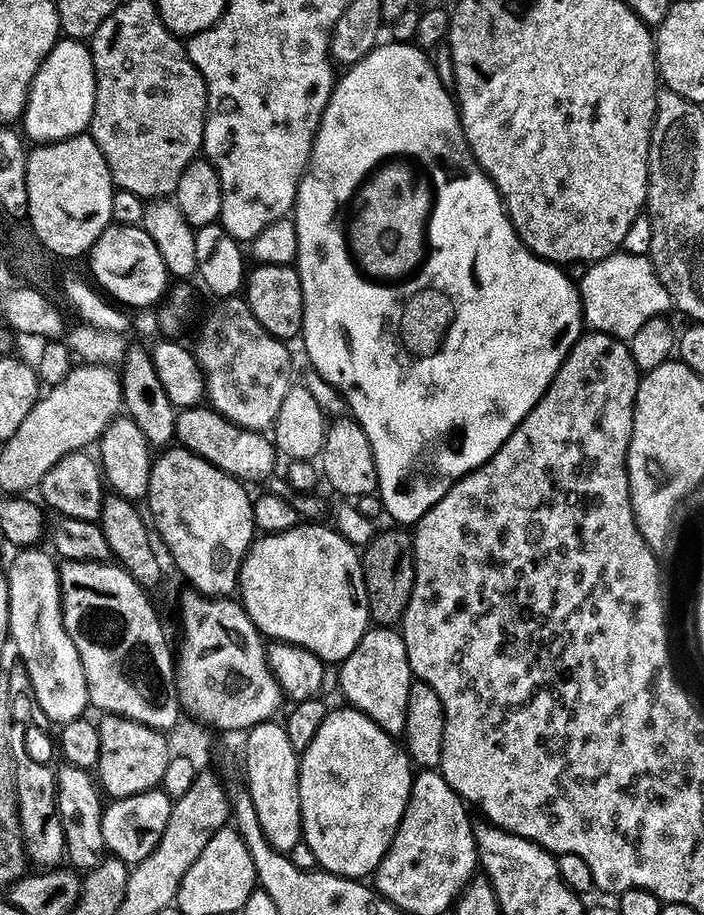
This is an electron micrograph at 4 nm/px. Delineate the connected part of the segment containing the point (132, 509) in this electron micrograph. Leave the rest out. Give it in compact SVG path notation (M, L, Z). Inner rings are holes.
M115 494L105 495L102 527L111 555L137 579L147 591L160 590L174 601L185 587L184 575L178 570L174 558L166 550L158 550L152 542L151 529L147 528L135 503ZM116 557L118 558L116 558Z

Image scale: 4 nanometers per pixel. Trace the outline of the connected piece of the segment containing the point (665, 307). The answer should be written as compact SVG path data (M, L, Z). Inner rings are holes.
M617 254L591 265L578 287L585 325L593 332L630 342L642 326L652 319L667 317L668 311L673 311L674 296L646 257L624 255Z

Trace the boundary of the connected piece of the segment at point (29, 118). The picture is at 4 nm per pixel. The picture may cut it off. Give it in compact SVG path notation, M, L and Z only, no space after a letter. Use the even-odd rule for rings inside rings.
M83 40L60 41L51 45L28 96L28 108L22 117L22 132L32 142L55 142L83 136L92 127L96 95L96 71L91 47Z

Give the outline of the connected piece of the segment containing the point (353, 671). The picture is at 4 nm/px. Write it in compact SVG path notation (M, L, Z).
M373 627L355 645L356 648L347 653L343 664L339 665L340 688L344 691L347 702L353 709L363 712L372 719L382 730L388 732L392 737L399 737L407 726L408 703L410 702L411 688L414 681L410 658L406 654L406 642L399 631L391 627Z

